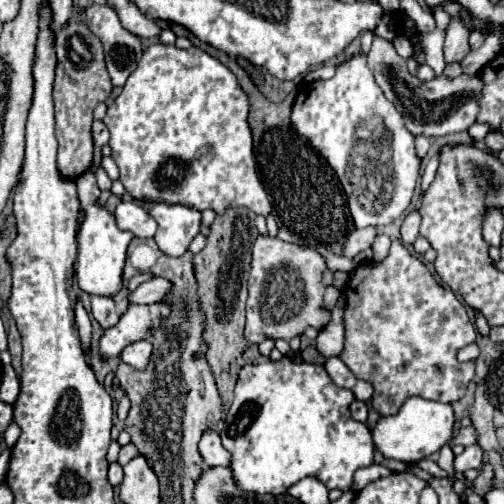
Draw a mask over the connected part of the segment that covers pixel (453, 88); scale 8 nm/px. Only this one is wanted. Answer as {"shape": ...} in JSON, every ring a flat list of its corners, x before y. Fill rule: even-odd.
{"shape":[[374,36,372,50,368,54,368,68,372,70,378,86,384,96,396,106,402,114,406,128,414,136,446,136,454,132,468,130,476,122,478,98,480,98,480,76,462,74,454,80,444,76,434,78,428,86,422,84,416,76,410,76,406,70,406,60,400,58,390,40]]}

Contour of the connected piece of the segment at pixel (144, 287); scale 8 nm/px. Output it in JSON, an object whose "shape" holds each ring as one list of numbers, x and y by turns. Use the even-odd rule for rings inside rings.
{"shape":[[150,278,150,280,142,282,134,292,130,292,128,302,130,304,154,304,168,292,168,288,172,288,168,284,168,280,164,280,164,278]]}

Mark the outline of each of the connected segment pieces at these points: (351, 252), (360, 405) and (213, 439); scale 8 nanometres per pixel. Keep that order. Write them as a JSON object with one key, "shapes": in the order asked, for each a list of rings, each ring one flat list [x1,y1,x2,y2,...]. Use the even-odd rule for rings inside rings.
{"shapes":[[[362,228,362,230,350,232,346,238,346,244,342,248,342,256,354,258,356,254,368,250,372,246,374,238,376,238,376,228]],[[354,400,354,402,350,404,350,412,352,412,352,418,354,418,354,420,358,420,358,422,366,422,368,408,366,408,366,404,364,404,364,402]],[[210,428,202,432,202,438,198,442,198,452,206,466,228,466,228,452,220,444,220,436]]]}

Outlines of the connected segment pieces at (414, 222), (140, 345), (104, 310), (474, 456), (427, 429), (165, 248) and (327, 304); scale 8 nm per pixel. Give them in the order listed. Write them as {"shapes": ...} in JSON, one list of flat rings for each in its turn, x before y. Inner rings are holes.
{"shapes":[[[412,210,406,218,404,218,404,222,402,222,402,230,400,230,400,234,402,234,402,242,404,244,412,244,414,240,416,240,416,236,418,236,418,228,420,228,420,212,418,210]],[[140,340,140,342,134,342,134,344,126,346,122,350,120,358,122,358,122,362,130,364,136,370,144,370,148,360,150,360,150,352,152,352,152,344,146,342,146,340]],[[92,296,92,314,102,328,112,328,120,320,120,314,116,312,112,298,106,296]],[[472,444,472,446,466,446,466,450,454,458,454,472,466,472,470,468,480,468,484,460,484,454,482,454,482,448,478,444]],[[412,396,402,404,398,414,378,420,376,428,372,430,372,438,376,448,386,458,394,458,400,462,420,462,450,442,450,438,454,436,454,420,456,416,450,404]],[[152,204,148,208,148,214,156,220,158,230,154,234,154,242,166,256,182,256,188,250,190,240,200,230,200,218,202,214,184,208,182,204]],[[328,286,328,288,326,288,326,294,324,294,324,306,322,306,322,308,330,312,330,310,336,306,338,298,340,298,340,290,338,290,338,288]]]}

